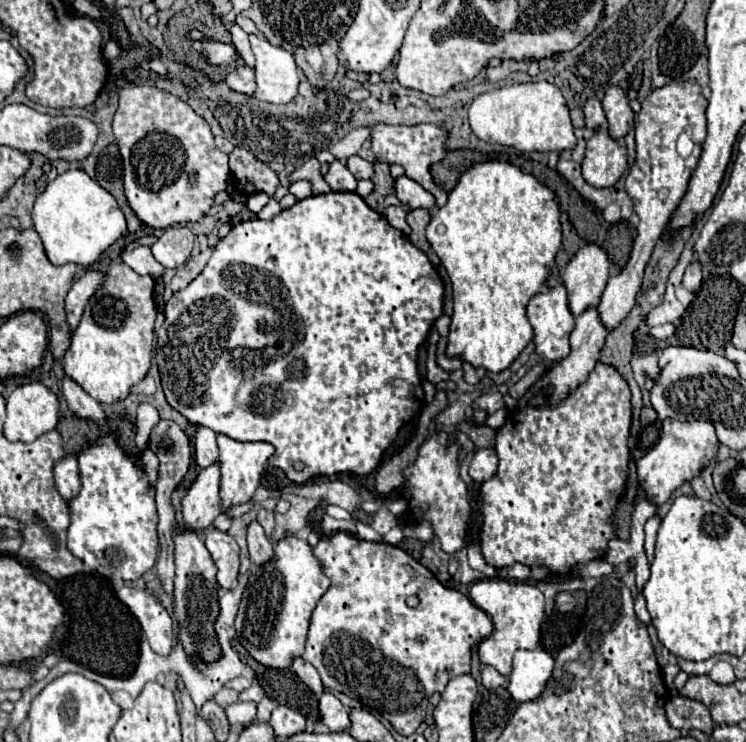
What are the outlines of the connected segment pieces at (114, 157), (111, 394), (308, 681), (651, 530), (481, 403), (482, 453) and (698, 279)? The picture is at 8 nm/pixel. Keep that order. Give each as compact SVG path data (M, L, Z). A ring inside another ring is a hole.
M116 144L106 146L100 156L98 156L98 164L96 164L96 180L98 184L102 184L102 188L106 188L116 200L118 206L122 208L126 220L128 220L128 232L138 232L144 224L140 222L140 218L134 214L134 210L130 208L126 196L124 196L124 168L122 168L122 156L116 148Z
M124 262L110 264L104 286L90 298L72 334L72 346L62 358L64 374L100 404L126 400L130 388L138 384L150 368L154 320L154 280L136 274Z
M296 658L296 660L292 662L292 670L298 674L298 678L300 678L316 698L319 699L324 693L324 684L322 684L322 680L320 680L318 670L316 670L310 662L306 662L306 660L302 660L302 658Z
M654 516L646 522L646 556L648 560L654 558L654 542L656 542L656 532L658 532L658 526L660 526L660 520Z
M493 390L489 395L482 395L476 399L472 407L474 410L483 409L487 412L487 415L491 415L498 409L505 407L503 395L499 391Z
M494 448L478 450L472 458L472 464L470 464L470 476L474 482L482 484L496 474L496 468L498 468L498 458L496 458Z
M694 260L688 268L686 268L686 274L684 274L684 280L682 280L682 286L690 292L696 292L700 288L703 281L702 270L700 270L700 264L698 260Z

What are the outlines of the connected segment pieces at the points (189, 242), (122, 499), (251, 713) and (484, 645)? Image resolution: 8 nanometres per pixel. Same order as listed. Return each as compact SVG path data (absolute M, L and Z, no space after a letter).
M170 226L152 246L154 258L164 268L180 268L192 252L194 234L186 226Z
M104 436L78 456L78 464L82 472L82 490L68 502L72 516L68 550L106 578L134 582L154 566L158 556L158 514L154 488L150 488L154 486L158 458L148 448L138 460L130 458L112 436Z
M234 702L226 706L224 712L230 724L250 724L256 716L256 704L254 702Z
M486 578L474 582L470 588L472 602L482 608L494 622L492 634L480 642L478 656L482 664L494 666L500 674L508 676L512 670L512 656L518 648L536 648L540 640L541 625L545 620L545 598L534 584L512 582L502 578Z

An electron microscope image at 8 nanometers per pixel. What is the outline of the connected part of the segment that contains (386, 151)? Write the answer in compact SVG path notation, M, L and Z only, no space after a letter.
M376 124L370 130L370 142L372 142L372 152L378 162L386 164L400 164L406 170L406 176L422 184L428 192L434 194L436 204L442 206L446 204L448 194L438 188L430 176L430 166L436 162L436 158L446 156L446 140L448 132L440 126L434 124L416 124L416 126L392 126L392 124Z

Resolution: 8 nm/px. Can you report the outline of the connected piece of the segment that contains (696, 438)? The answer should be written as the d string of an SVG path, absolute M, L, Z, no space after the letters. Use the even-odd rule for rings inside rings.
M664 420L658 444L654 444L638 462L638 484L644 490L646 498L660 506L664 504L670 494L690 478L698 476L700 470L714 458L718 448L718 438L714 436L714 426L710 422L678 422L678 420Z

